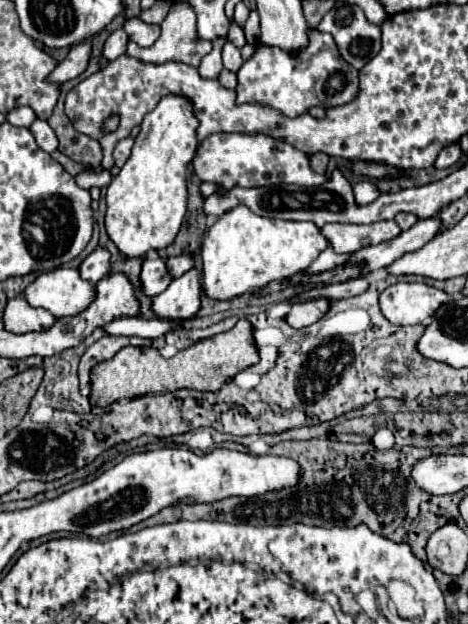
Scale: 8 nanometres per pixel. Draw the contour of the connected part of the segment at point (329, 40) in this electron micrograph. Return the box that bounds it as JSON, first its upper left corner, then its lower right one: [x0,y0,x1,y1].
[235,28,359,118]

